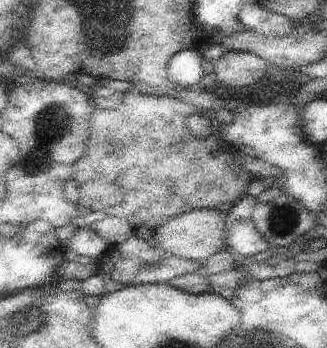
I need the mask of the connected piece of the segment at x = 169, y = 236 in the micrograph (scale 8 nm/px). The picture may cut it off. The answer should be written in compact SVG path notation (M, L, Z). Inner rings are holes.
M205 208L191 210L186 214L165 220L164 224L156 226L156 230L152 233L153 241L158 242L173 255L196 262L202 263L214 254L230 249L228 238L226 238L226 215L218 210Z

